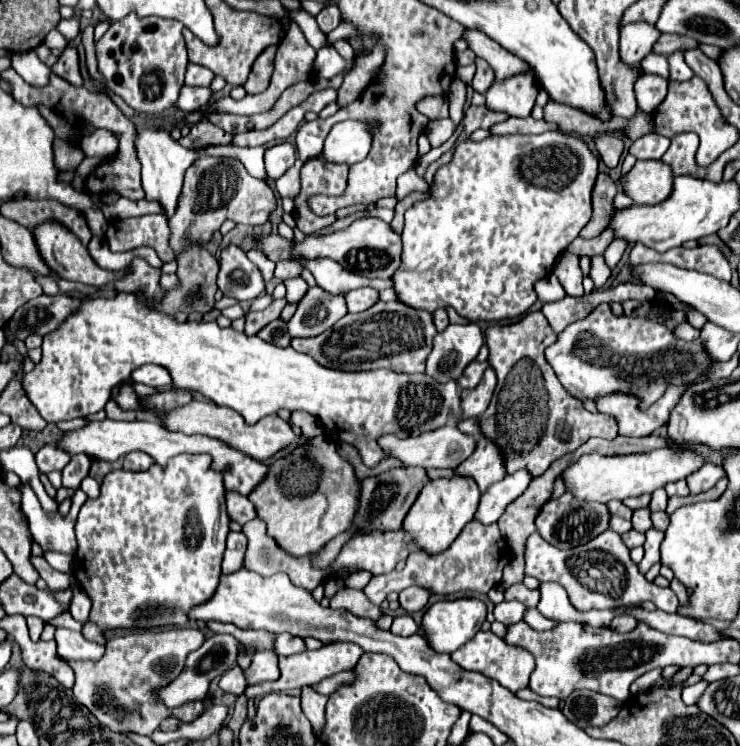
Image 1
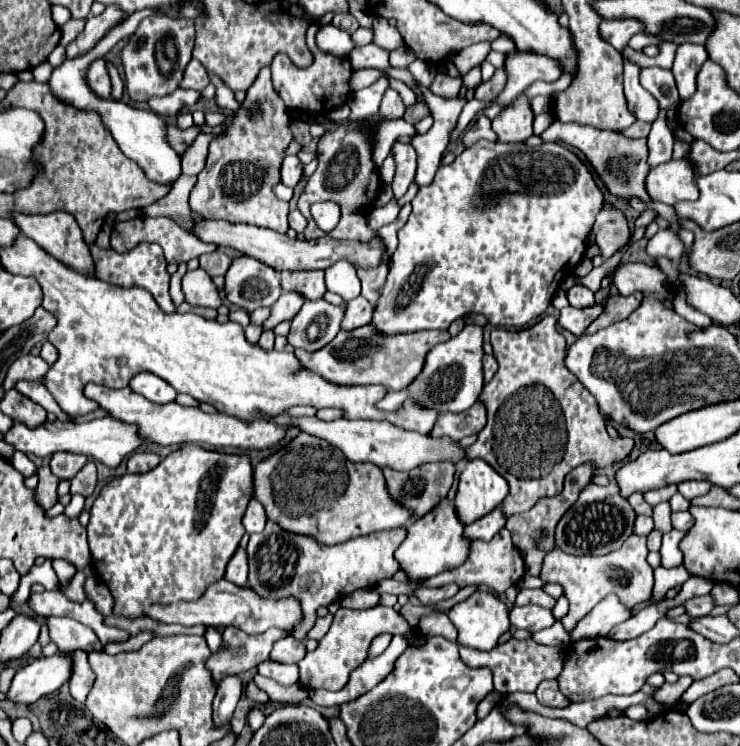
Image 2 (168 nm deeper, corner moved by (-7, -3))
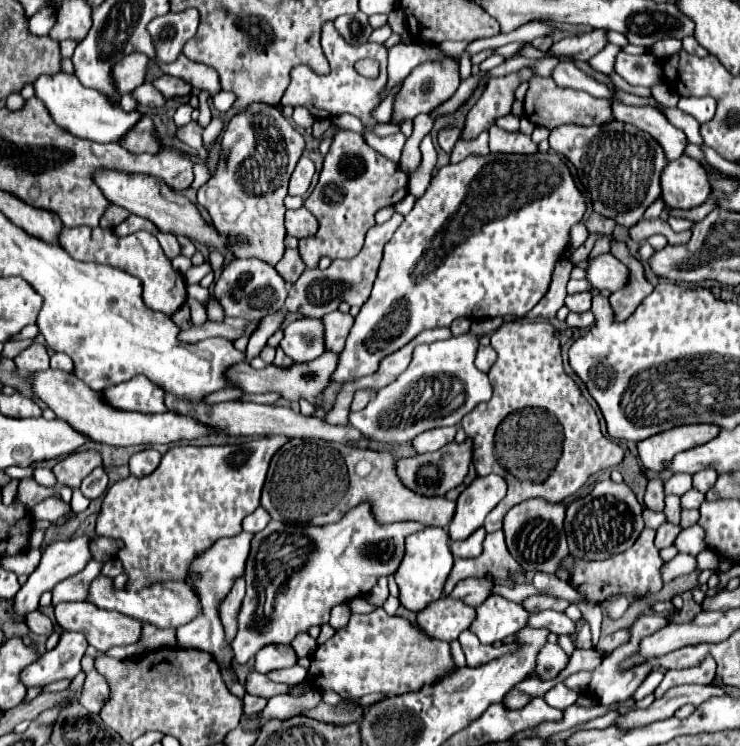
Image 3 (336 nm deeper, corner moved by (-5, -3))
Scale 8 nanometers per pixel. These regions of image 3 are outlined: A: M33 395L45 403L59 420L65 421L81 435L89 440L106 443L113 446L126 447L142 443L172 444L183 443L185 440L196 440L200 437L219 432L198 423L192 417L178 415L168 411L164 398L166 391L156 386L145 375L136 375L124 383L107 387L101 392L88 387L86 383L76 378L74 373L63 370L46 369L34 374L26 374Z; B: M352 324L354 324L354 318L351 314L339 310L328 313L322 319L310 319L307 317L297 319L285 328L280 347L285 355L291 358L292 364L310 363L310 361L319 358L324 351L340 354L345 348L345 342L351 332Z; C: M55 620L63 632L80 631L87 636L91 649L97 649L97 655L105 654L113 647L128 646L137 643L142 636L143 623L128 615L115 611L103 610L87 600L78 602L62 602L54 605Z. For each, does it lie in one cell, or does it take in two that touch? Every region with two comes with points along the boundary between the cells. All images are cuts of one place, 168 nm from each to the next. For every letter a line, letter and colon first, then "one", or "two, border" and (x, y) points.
A: two, border (100, 392), (101, 398), (107, 404), (119, 410), (144, 413), (167, 411)
B: two, border (322, 319), (322, 341), (325, 350)
C: one

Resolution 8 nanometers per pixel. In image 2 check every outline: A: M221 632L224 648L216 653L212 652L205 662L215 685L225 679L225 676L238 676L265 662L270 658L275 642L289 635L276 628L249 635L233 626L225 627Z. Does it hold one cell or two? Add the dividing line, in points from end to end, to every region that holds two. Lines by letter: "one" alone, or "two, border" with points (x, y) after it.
A: one

